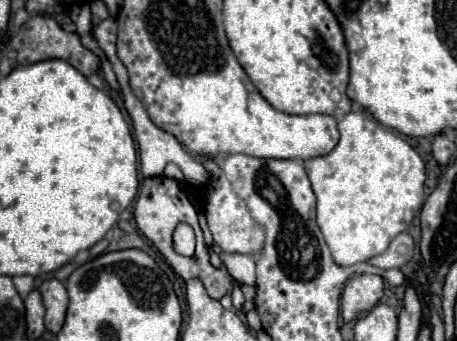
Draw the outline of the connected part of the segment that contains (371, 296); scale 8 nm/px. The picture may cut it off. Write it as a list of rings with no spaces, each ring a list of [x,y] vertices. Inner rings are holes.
[[[360,274],[346,282],[340,308],[344,322],[352,322],[362,312],[374,308],[384,294],[384,280],[374,274]]]

